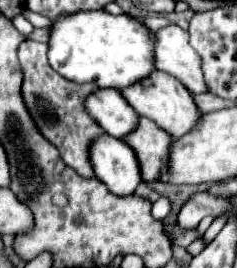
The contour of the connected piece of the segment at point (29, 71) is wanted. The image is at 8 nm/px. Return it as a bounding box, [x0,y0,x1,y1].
[19,41,103,177]

